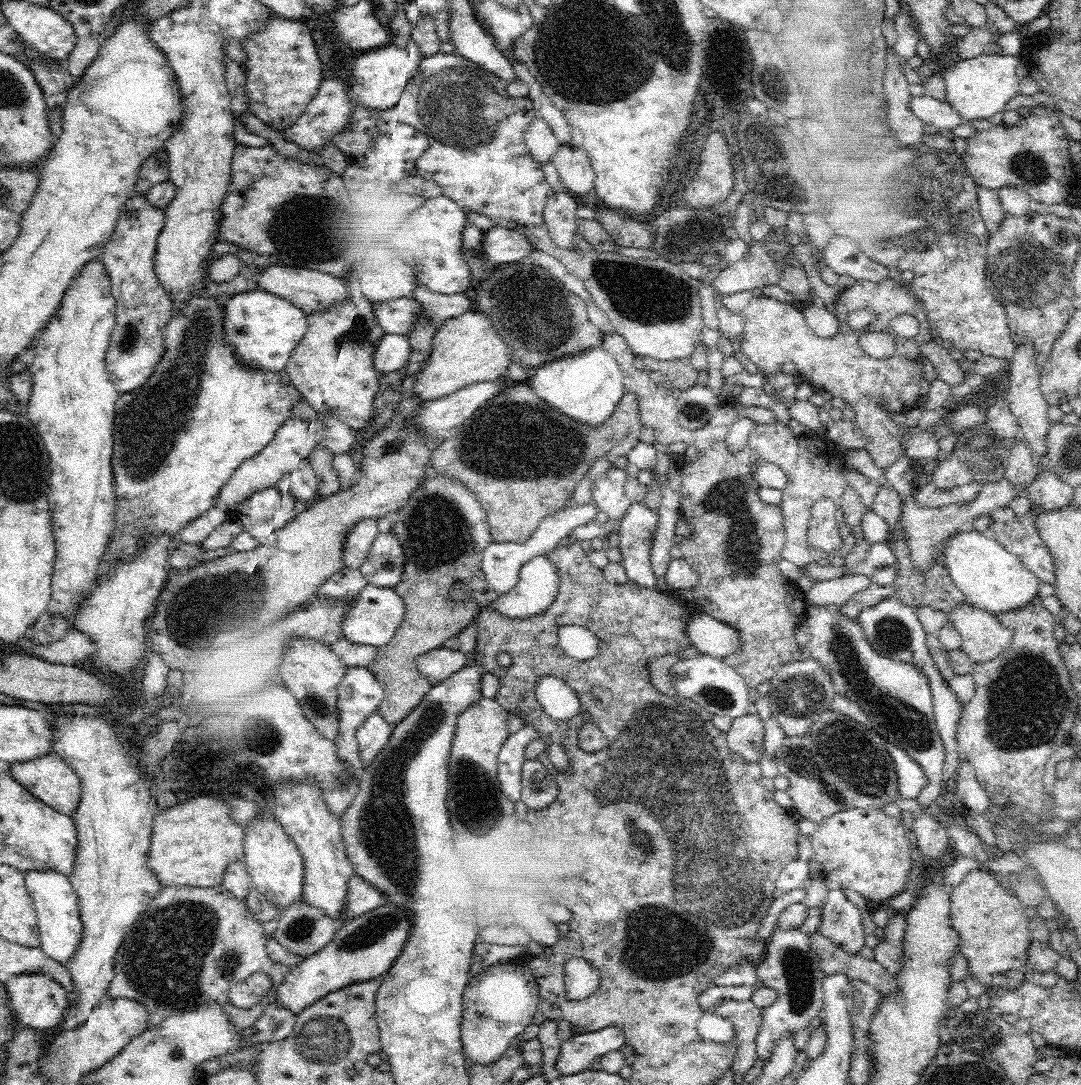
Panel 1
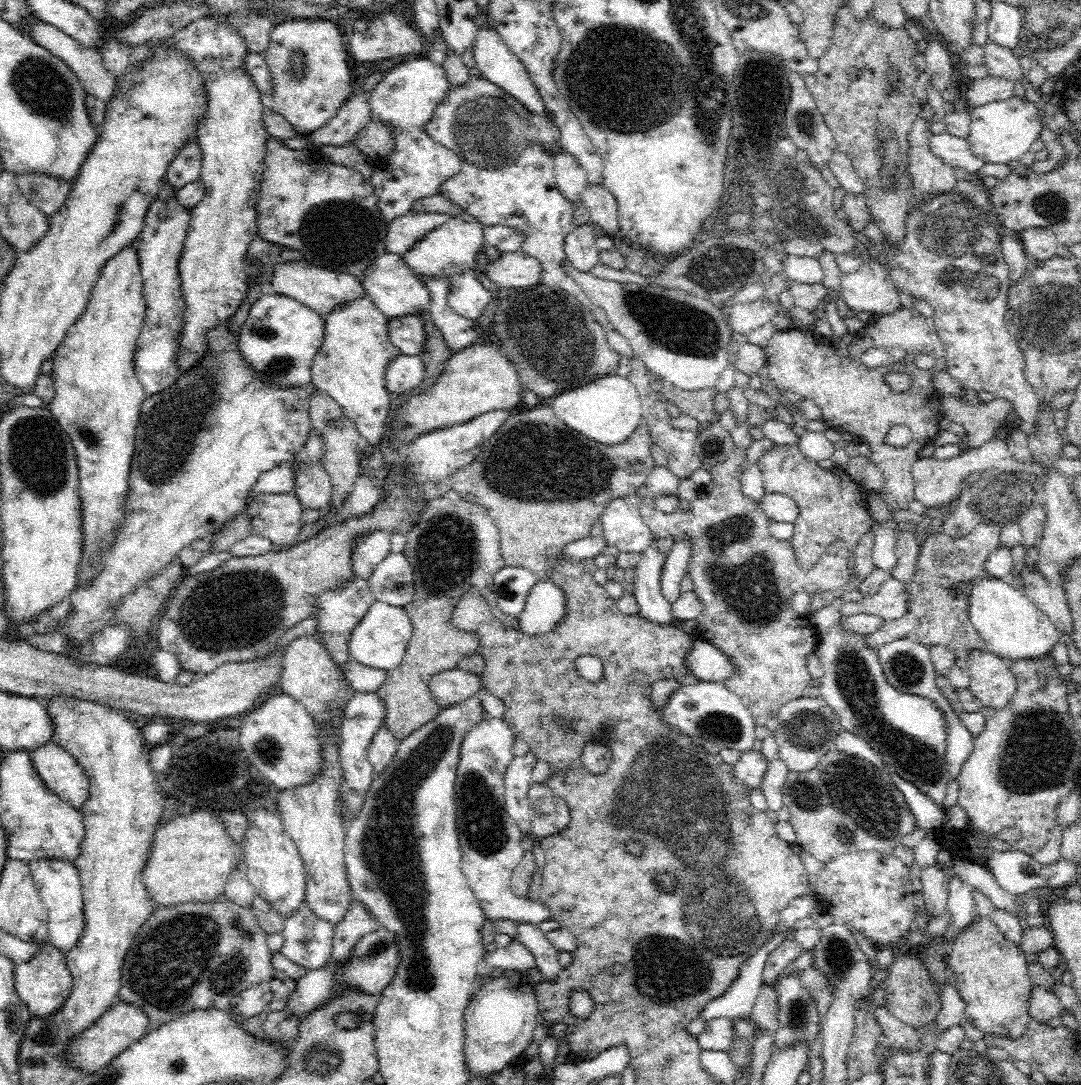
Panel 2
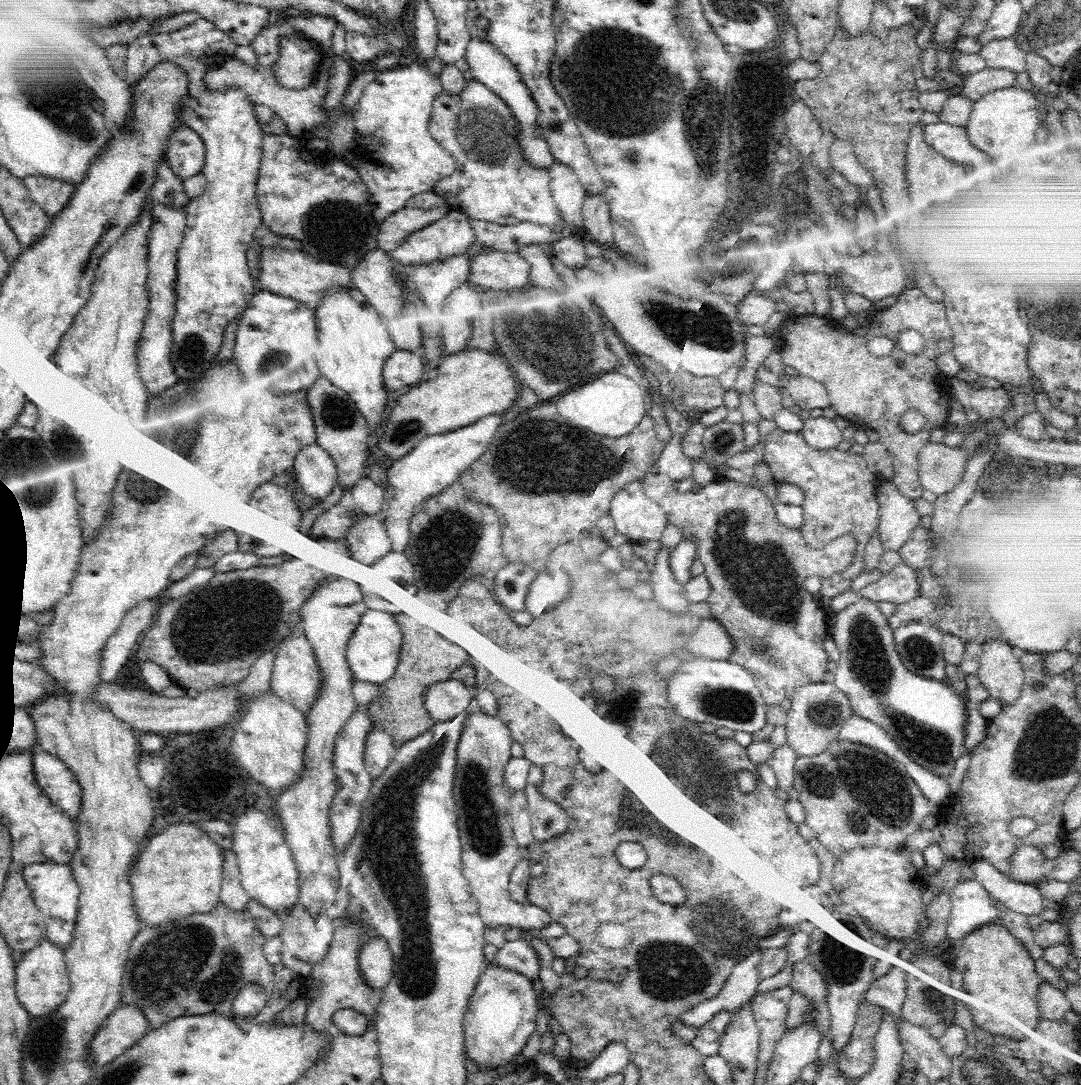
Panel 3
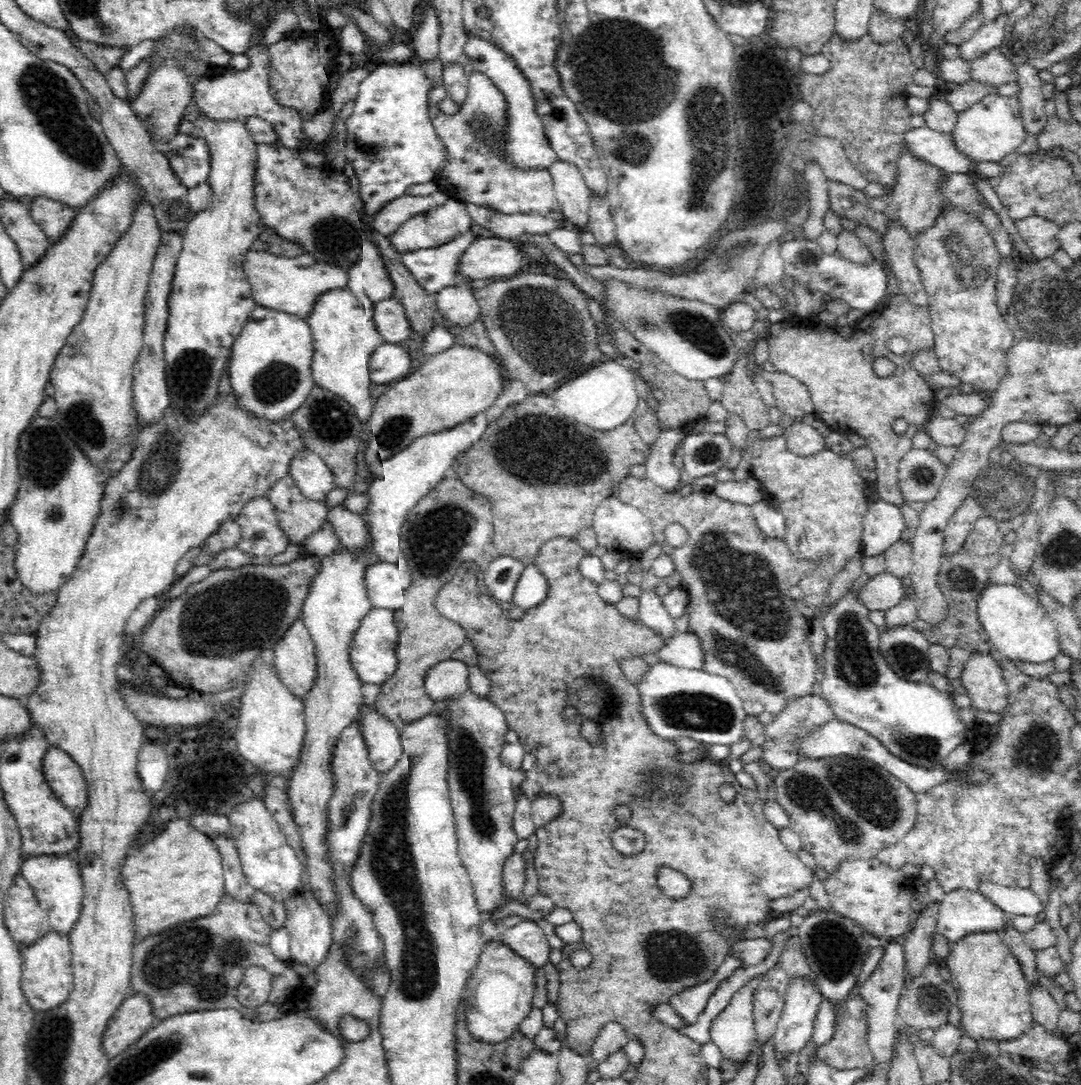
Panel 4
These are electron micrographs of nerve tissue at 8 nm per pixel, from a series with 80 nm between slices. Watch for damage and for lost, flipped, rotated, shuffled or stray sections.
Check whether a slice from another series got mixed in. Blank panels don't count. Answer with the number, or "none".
none

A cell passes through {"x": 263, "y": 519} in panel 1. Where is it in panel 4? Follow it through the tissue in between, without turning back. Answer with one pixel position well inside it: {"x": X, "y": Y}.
{"x": 260, "y": 537}

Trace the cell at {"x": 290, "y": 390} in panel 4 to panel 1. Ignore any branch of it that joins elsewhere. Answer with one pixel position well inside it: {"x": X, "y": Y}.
{"x": 260, "y": 332}

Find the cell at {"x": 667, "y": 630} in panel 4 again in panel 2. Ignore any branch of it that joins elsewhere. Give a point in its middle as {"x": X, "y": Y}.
{"x": 654, "y": 607}

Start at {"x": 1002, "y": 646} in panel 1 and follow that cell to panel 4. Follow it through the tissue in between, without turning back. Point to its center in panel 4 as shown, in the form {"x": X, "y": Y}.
{"x": 982, "y": 678}

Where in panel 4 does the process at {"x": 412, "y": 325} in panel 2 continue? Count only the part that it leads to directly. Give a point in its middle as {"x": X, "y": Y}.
{"x": 392, "y": 322}

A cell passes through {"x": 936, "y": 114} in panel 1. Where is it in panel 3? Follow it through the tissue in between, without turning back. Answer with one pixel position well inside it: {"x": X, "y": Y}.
{"x": 952, "y": 142}

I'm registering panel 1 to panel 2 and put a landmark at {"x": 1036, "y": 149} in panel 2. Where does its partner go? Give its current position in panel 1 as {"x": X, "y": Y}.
{"x": 1007, "y": 108}

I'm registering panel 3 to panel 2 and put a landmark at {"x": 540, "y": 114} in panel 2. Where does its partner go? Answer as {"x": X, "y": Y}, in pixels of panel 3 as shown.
{"x": 536, "y": 116}

